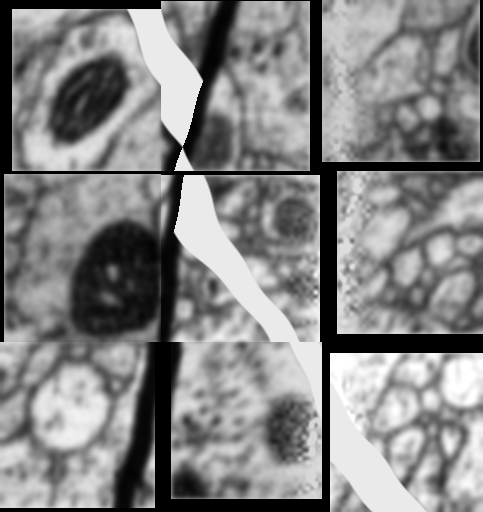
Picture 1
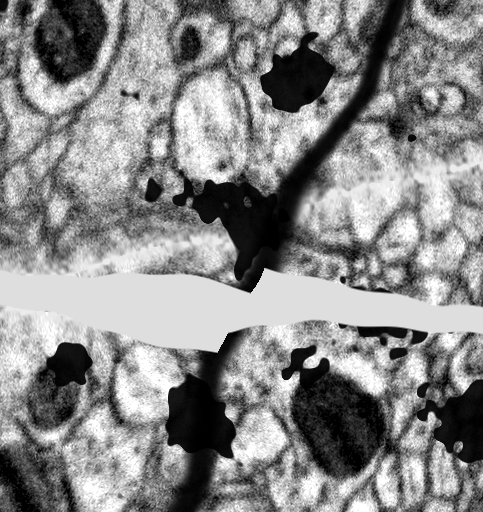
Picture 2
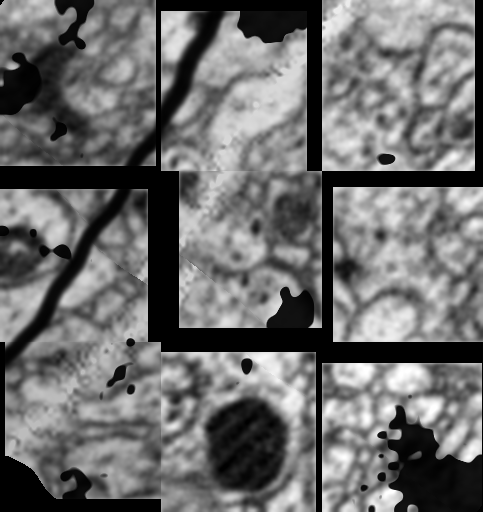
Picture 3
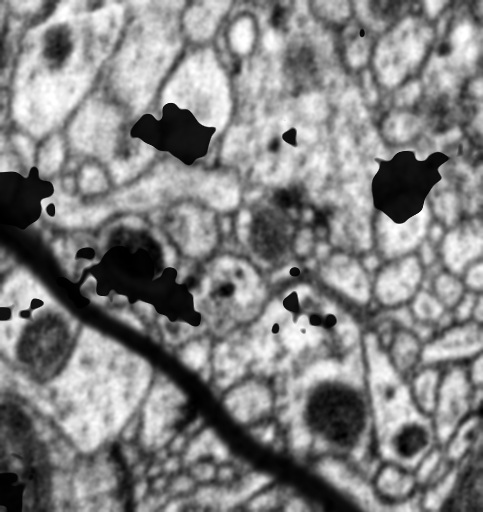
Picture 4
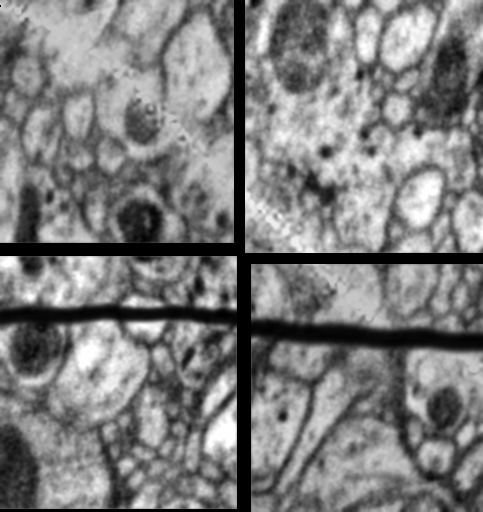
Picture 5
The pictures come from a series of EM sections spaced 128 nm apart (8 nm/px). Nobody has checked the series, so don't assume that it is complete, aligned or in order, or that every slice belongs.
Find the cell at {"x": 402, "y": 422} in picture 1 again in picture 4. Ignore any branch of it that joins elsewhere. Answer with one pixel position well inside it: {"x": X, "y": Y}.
{"x": 407, "y": 349}

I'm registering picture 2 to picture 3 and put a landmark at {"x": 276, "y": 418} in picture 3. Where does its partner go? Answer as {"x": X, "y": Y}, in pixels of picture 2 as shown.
{"x": 338, "y": 365}

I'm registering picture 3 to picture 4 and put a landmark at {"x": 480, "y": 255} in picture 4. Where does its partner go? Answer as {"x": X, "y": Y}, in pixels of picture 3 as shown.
{"x": 437, "y": 396}

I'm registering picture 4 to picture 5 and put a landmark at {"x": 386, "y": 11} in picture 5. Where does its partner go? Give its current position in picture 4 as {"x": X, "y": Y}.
{"x": 386, "y": 14}

